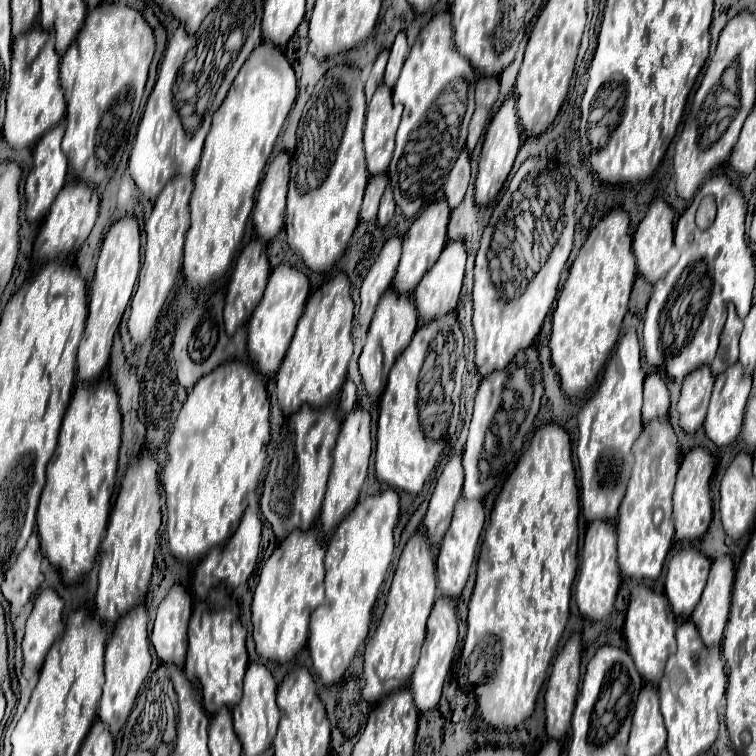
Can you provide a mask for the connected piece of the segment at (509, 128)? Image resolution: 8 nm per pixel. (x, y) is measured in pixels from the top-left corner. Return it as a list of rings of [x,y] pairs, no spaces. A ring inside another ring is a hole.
[[[507,96],[503,100],[503,104],[499,106],[499,110],[495,112],[495,116],[491,118],[489,128],[485,132],[481,158],[479,158],[479,172],[477,172],[477,180],[475,180],[475,202],[477,204],[487,204],[499,194],[499,190],[503,188],[503,184],[511,172],[519,144],[521,144],[521,130],[519,130],[519,118],[517,118],[517,110],[515,110],[515,98]]]

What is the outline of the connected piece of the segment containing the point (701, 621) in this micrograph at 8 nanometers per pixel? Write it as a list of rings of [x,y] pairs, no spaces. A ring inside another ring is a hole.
[[[721,556],[711,562],[709,580],[705,584],[699,604],[691,614],[691,620],[695,622],[701,640],[707,646],[719,644],[723,638],[731,606],[734,577],[734,564],[729,556]]]

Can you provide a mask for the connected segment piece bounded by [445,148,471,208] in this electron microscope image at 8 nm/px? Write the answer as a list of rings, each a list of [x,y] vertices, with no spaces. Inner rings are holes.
[[[465,148],[461,150],[457,162],[453,164],[453,170],[449,172],[449,178],[447,178],[447,184],[445,184],[445,196],[447,196],[447,202],[451,208],[455,208],[463,196],[465,196],[465,190],[469,186],[469,152],[465,152]]]

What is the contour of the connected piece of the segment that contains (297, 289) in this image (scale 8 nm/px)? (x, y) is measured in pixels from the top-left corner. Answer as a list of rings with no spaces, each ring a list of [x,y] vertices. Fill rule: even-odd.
[[[281,262],[271,272],[265,294],[261,302],[257,304],[257,308],[253,310],[249,324],[247,324],[247,352],[263,376],[277,372],[277,368],[281,366],[281,360],[293,338],[295,326],[303,314],[307,296],[309,296],[309,280],[303,272],[289,266],[287,262]]]

